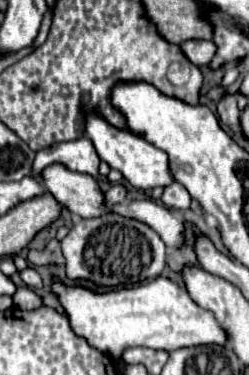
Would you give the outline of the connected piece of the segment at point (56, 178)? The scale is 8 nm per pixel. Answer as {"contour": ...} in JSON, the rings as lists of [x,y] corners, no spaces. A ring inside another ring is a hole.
{"contour":[[[60,163],[48,165],[42,173],[44,187],[54,195],[54,199],[78,217],[98,217],[102,211],[102,191],[98,183],[78,171],[68,171],[68,167]]]}

